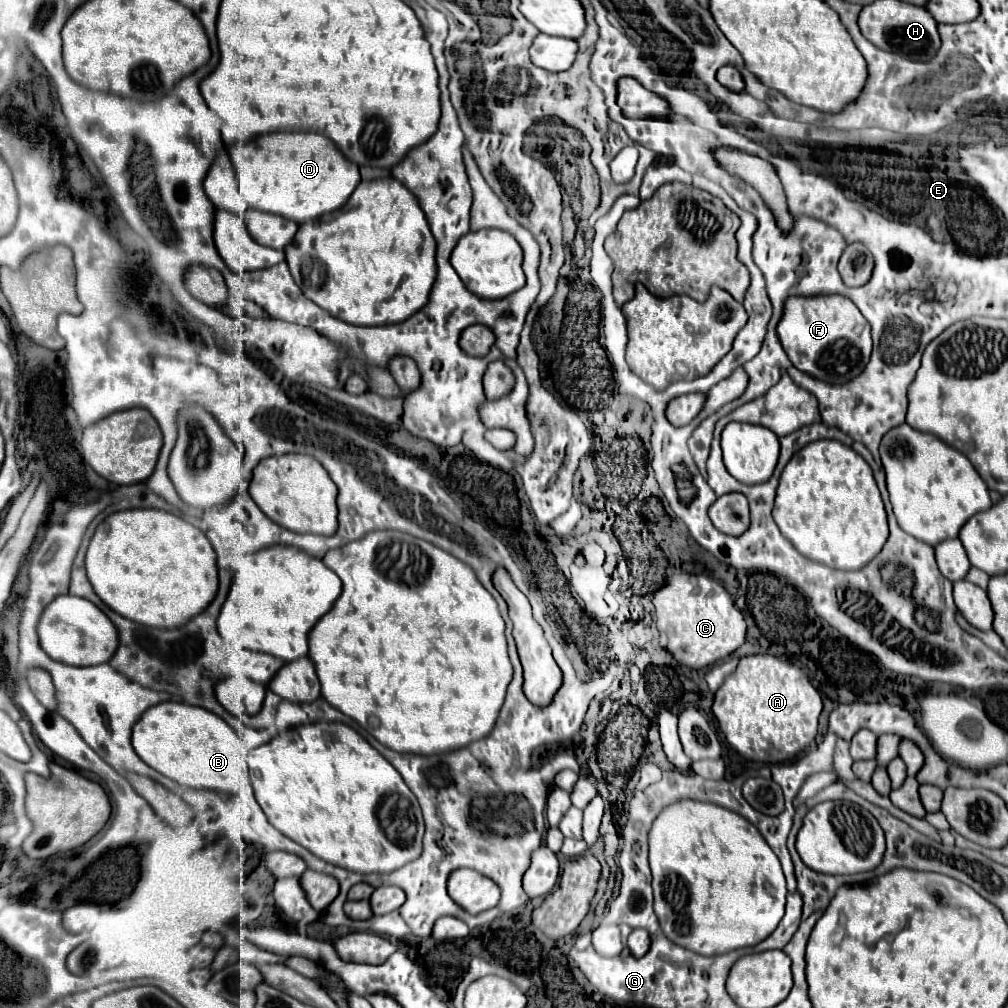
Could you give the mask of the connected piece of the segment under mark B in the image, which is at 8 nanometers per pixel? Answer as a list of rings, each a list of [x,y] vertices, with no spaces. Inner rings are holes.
[[[160,702],[146,710],[134,724],[132,746],[136,754],[160,774],[178,784],[202,790],[218,790],[220,794],[238,796],[250,790],[248,762],[242,740],[220,716],[184,702]]]

